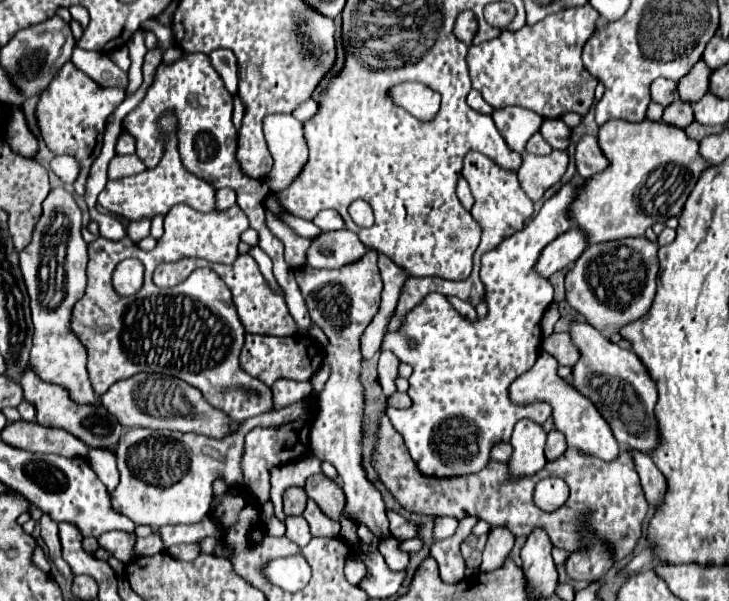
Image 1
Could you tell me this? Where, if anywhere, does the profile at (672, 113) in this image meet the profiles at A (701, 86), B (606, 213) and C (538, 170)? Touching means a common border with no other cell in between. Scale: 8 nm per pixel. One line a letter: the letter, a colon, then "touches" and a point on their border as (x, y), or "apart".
A: touches (684, 101)
B: touches (672, 125)
C: apart

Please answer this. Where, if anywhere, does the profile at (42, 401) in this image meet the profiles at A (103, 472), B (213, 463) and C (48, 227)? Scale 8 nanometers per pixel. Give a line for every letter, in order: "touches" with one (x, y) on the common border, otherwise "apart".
A: touches (102, 447)
B: touches (119, 439)
C: touches (63, 386)

